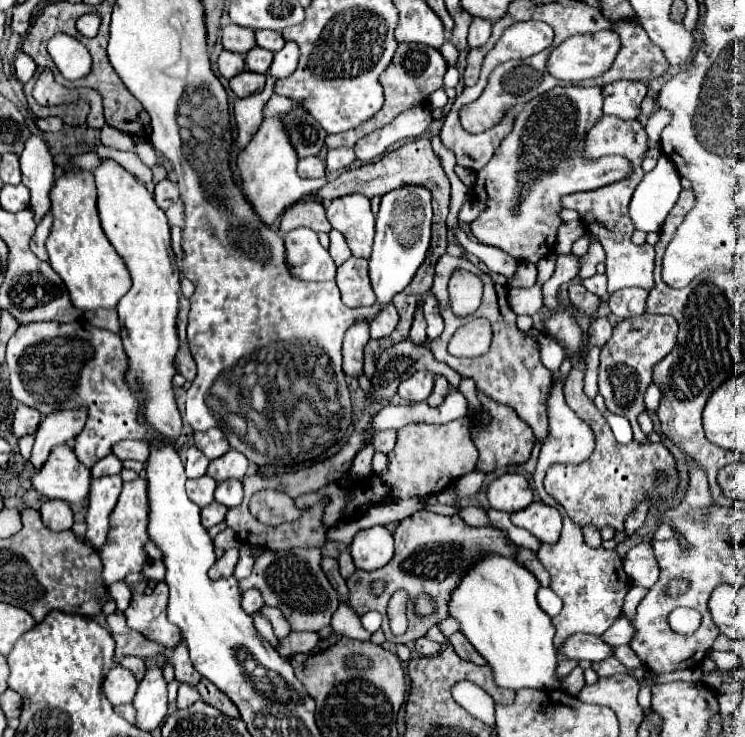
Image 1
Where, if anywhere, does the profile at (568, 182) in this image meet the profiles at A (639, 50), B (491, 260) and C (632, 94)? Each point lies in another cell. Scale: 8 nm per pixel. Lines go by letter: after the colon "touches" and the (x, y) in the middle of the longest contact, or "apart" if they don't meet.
A: touches (589, 85)
B: touches (500, 249)
C: touches (603, 100)

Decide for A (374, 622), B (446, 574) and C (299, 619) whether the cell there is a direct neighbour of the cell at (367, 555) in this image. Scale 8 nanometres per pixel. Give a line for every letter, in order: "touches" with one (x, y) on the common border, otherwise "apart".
A: apart
B: touches (388, 562)
C: apart

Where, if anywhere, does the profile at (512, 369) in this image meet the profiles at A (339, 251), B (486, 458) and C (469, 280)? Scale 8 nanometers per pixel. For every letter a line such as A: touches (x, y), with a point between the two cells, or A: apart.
A: apart
B: touches (511, 408)
C: touches (449, 295)

